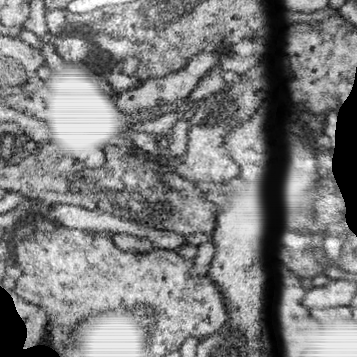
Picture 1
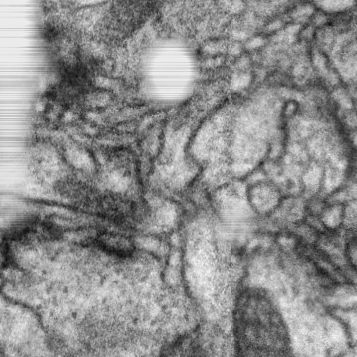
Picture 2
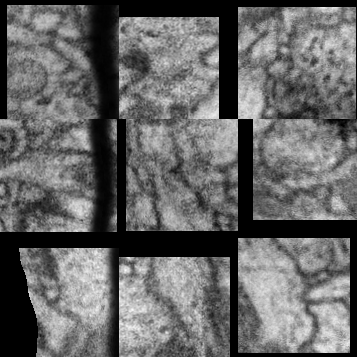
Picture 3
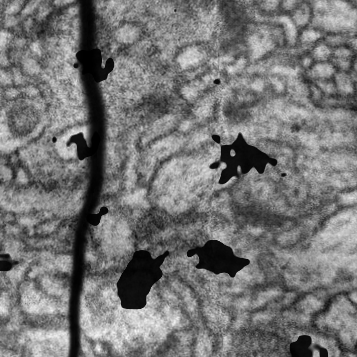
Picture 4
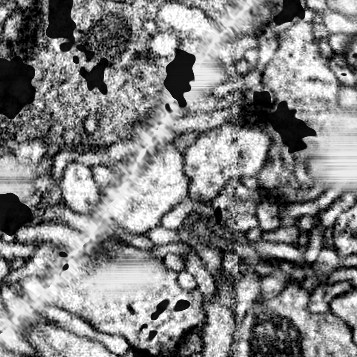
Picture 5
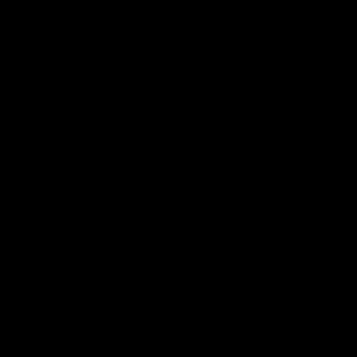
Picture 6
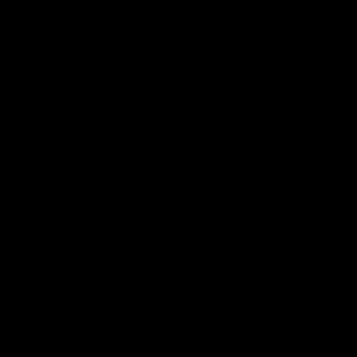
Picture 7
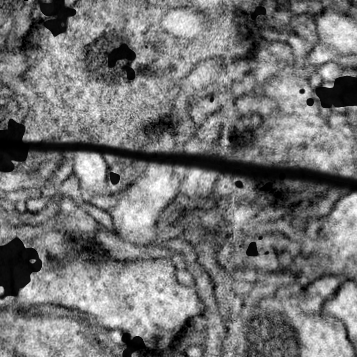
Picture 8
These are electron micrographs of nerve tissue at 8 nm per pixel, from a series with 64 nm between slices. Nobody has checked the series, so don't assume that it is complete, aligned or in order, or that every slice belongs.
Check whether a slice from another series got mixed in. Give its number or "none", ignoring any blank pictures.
none

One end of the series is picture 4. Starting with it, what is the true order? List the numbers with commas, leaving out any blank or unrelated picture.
4, 8, 5, 2, 1, 3

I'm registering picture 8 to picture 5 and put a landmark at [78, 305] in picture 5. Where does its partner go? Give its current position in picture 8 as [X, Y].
[74, 301]

